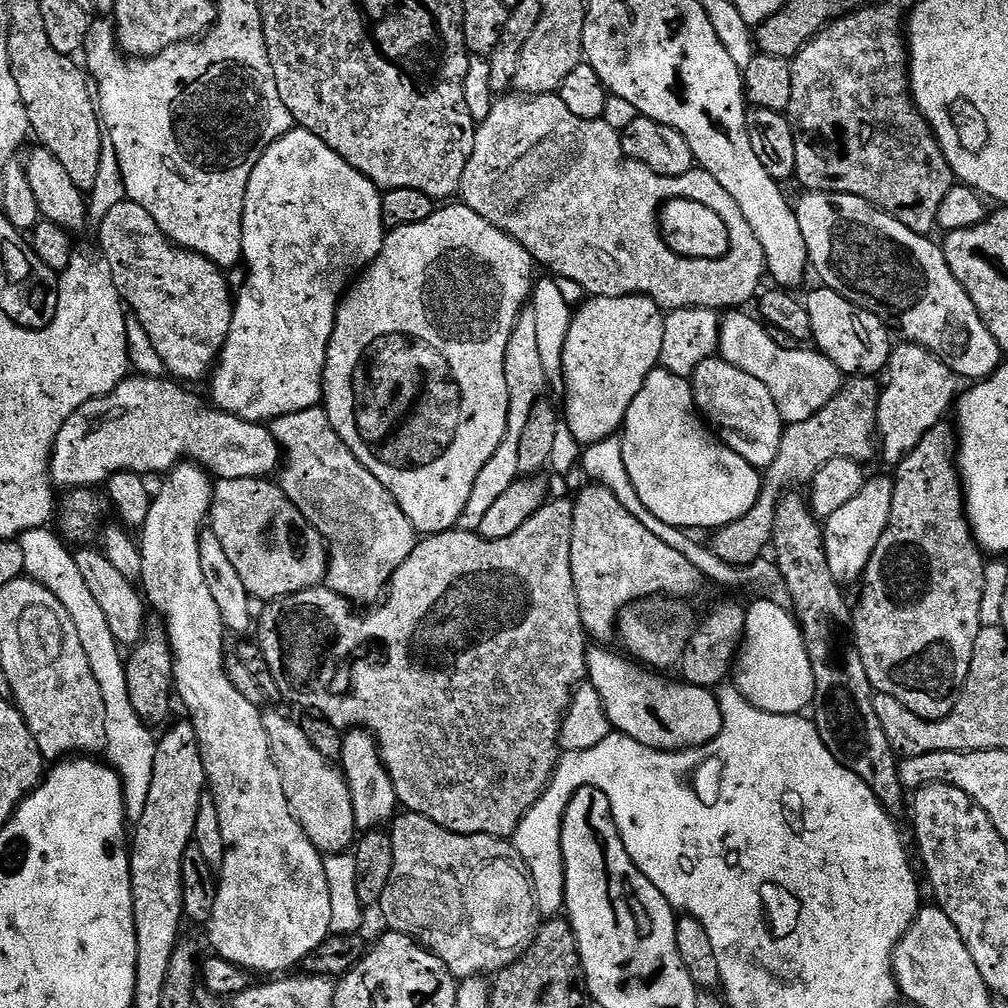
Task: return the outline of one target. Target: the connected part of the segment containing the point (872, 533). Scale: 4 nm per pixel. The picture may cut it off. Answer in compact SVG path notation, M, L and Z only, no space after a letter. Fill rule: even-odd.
M876 476L865 479L862 490L842 506L835 514L830 514L823 521L824 549L830 562L830 574L834 574L836 583L849 586L861 579L874 554L874 546L878 546L886 526L890 522L890 506L894 502L893 477Z

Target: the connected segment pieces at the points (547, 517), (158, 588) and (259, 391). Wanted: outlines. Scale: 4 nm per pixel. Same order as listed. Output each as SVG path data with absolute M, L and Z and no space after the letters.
M552 498L508 538L487 540L476 532L463 530L424 536L410 558L406 558L406 562L402 562L402 566L398 566L392 575L386 595L378 606L365 611L368 612L365 616L359 616L356 613L359 611L349 601L327 586L307 588L271 601L270 606L265 607L268 609L258 616L258 643L266 658L266 666L270 666L270 674L274 674L274 682L278 682L280 696L300 708L308 708L304 710L319 714L338 729L362 728L369 732L380 747L380 757L394 782L396 799L407 811L422 814L430 818L430 822L438 822L438 826L458 834L515 837L522 818L532 809L534 802L538 802L552 780L562 755L560 727L564 712L572 700L576 685L588 675L590 644L580 621L574 578L570 574L570 538L573 530L573 501Z
M181 462L163 477L164 485L159 489L155 489L152 505L150 506L150 514L146 514L146 522L143 528L138 532L138 543L140 553L142 554L142 578L139 583L142 585L143 595L146 597L147 603L152 604L157 613L164 617L168 641L172 646L172 661L174 662L174 670L172 671L172 679L174 681L174 692L184 703L184 708L189 712L190 723L194 726L194 730L198 734L198 746L202 754L202 762L206 770L207 791L214 798L214 802L218 806L218 819L222 825L222 842L224 843L224 863L218 868L218 883L216 885L216 901L214 902L214 914L207 922L206 931L208 931L208 940L212 943L211 951L217 956L226 958L230 962L234 962L238 966L248 969L249 973L268 972L264 974L284 974L295 966L303 965L304 959L314 952L319 944L323 944L329 939L332 932L332 911L330 910L330 886L326 882L326 870L324 869L324 856L314 846L314 842L310 842L310 838L306 838L306 834L302 830L302 826L296 821L296 816L290 810L290 802L286 798L286 794L282 790L282 778L278 766L272 757L270 750L270 742L266 738L266 726L264 725L264 717L261 709L257 705L246 702L246 698L242 698L242 694L238 694L238 690L234 690L234 682L230 682L230 678L224 669L224 658L226 649L224 649L224 636L226 637L226 629L222 622L222 614L218 614L218 606L214 602L210 590L206 586L206 578L202 575L202 561L198 559L198 542L200 534L205 527L206 521L209 519L212 511L212 490L214 480L211 475L201 465L195 462Z
M299 126L293 127L282 138L278 138L258 158L258 166L250 174L250 182L246 186L246 202L242 214L242 257L243 267L248 267L248 281L244 289L238 292L234 300L232 321L230 322L230 334L224 343L224 349L220 352L220 359L216 361L211 373L212 400L211 403L222 412L229 412L243 420L257 422L271 422L280 416L294 414L298 410L315 408L324 399L324 367L326 366L326 354L330 346L330 338L334 334L334 322L336 311L340 308L340 302L345 292L348 291L357 274L380 255L386 235L386 221L382 202L384 201L381 189L377 188L366 174L354 170L346 158L334 154L318 134L307 132Z

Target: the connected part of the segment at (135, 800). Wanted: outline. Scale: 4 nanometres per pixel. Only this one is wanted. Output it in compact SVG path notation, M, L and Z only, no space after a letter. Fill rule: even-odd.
M47 527L35 528L18 537L22 555L26 557L24 571L31 579L46 586L55 594L58 602L66 606L66 614L70 614L74 630L78 630L82 650L86 650L86 658L90 658L90 670L94 678L98 678L102 703L106 706L106 760L120 775L124 791L125 817L129 821L138 822L142 818L142 810L146 810L146 797L150 795L150 778L154 778L157 737L152 736L153 729L144 724L142 718L138 718L134 705L130 702L130 686L126 682L124 669L126 656L125 653L120 653L123 652L122 645L114 638L114 633L106 622L106 613L98 606L94 594L90 594L90 586L86 586L86 578L82 578L82 570L78 570L78 562L69 545L55 531L48 531Z

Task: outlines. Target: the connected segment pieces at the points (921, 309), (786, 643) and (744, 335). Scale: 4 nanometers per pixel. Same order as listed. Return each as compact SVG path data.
M809 192L803 193L804 197L799 201L795 201L796 217L798 218L798 226L802 226L802 238L806 238L806 250L808 251L808 262L813 273L820 275L819 283L825 288L834 290L838 294L842 294L842 298L846 298L850 302L854 302L854 306L858 306L862 310L866 310L870 314L877 316L881 322L889 326L895 326L900 320L900 332L905 341L910 344L922 346L927 352L933 352L939 360L956 375L958 378L964 376L968 382L979 382L988 379L1002 363L1002 353L998 342L994 338L994 334L990 334L990 330L982 322L982 318L978 314L978 310L974 306L974 302L970 302L970 294L966 294L966 290L962 286L962 282L958 282L958 278L954 278L954 274L950 270L950 266L944 257L943 247L939 243L935 244L935 239L927 236L919 236L914 234L914 230L910 230L906 226L902 226L902 222L898 222L890 214L886 214L881 208L875 208L869 200L863 200L857 196L850 194L842 194L841 192Z
M767 598L747 605L744 639L740 642L740 650L734 661L734 687L751 704L758 706L758 710L766 710L770 714L795 716L811 705L816 693L814 666L810 664L804 634L789 609Z
M732 310L720 321L719 359L738 366L738 370L746 370L753 378L758 378L766 390L774 398L778 406L778 414L785 425L806 422L806 418L814 418L818 410L838 394L844 385L845 377L818 350L807 352L807 347L783 348L774 342L771 331L755 315L747 316L744 310Z

